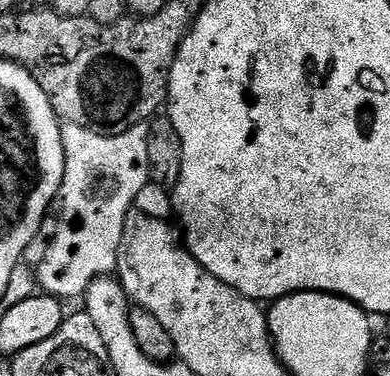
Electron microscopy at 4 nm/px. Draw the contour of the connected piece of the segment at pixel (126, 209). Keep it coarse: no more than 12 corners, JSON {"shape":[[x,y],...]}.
{"shape":[[64,124],[59,226],[37,285],[82,298],[118,270],[152,184],[149,124]]}

